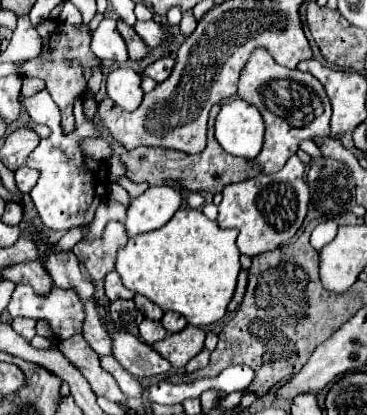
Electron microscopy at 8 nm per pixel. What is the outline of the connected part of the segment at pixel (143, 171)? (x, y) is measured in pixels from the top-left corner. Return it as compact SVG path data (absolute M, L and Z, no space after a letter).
M213 106L211 114L209 114L209 136L207 136L207 148L199 154L183 154L179 150L167 150L167 148L135 148L135 150L127 150L121 154L121 162L127 168L127 178L133 182L147 182L147 184L165 184L167 180L175 180L179 184L179 188L191 190L191 192L211 192L217 194L221 192L227 184L231 182L241 182L241 180L249 180L253 176L257 176L261 172L261 166L257 166L253 160L245 160L245 158L237 158L227 154L219 142L213 136L213 124L215 118L219 114L221 106Z

